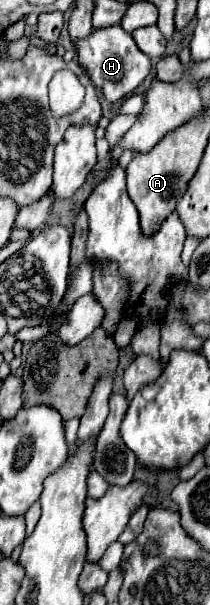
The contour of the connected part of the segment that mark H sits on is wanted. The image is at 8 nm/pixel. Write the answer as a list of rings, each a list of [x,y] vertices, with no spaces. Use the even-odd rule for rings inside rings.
[[[122,26],[92,30],[90,38],[76,42],[76,52],[78,62],[88,72],[92,84],[102,92],[102,96],[110,104],[126,98],[136,86],[144,82],[144,78],[152,70],[152,60],[144,52],[140,52],[134,38],[126,30],[122,30]]]

